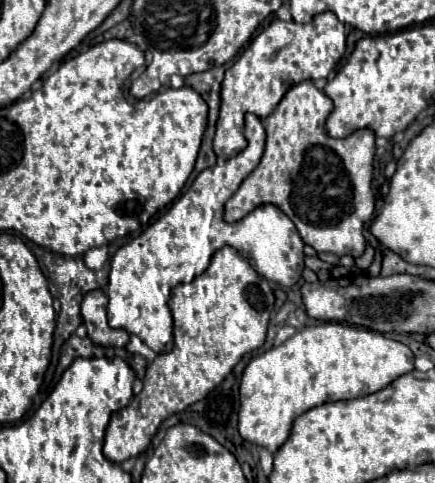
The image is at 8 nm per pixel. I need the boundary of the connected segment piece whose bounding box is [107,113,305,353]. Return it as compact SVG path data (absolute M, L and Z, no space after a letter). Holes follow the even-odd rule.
M253 113L245 115L245 139L249 145L243 151L227 159L223 165L201 171L187 193L183 193L159 221L149 225L131 243L123 245L111 259L107 284L108 324L115 329L123 327L125 331L141 337L141 341L155 353L165 353L173 345L173 318L168 306L172 289L201 275L209 266L211 255L223 245L235 247L267 281L291 287L301 277L305 267L305 243L293 221L277 205L259 205L237 223L225 223L223 219L225 201L259 165L265 149L265 129L261 119ZM167 269L173 269L173 273Z

